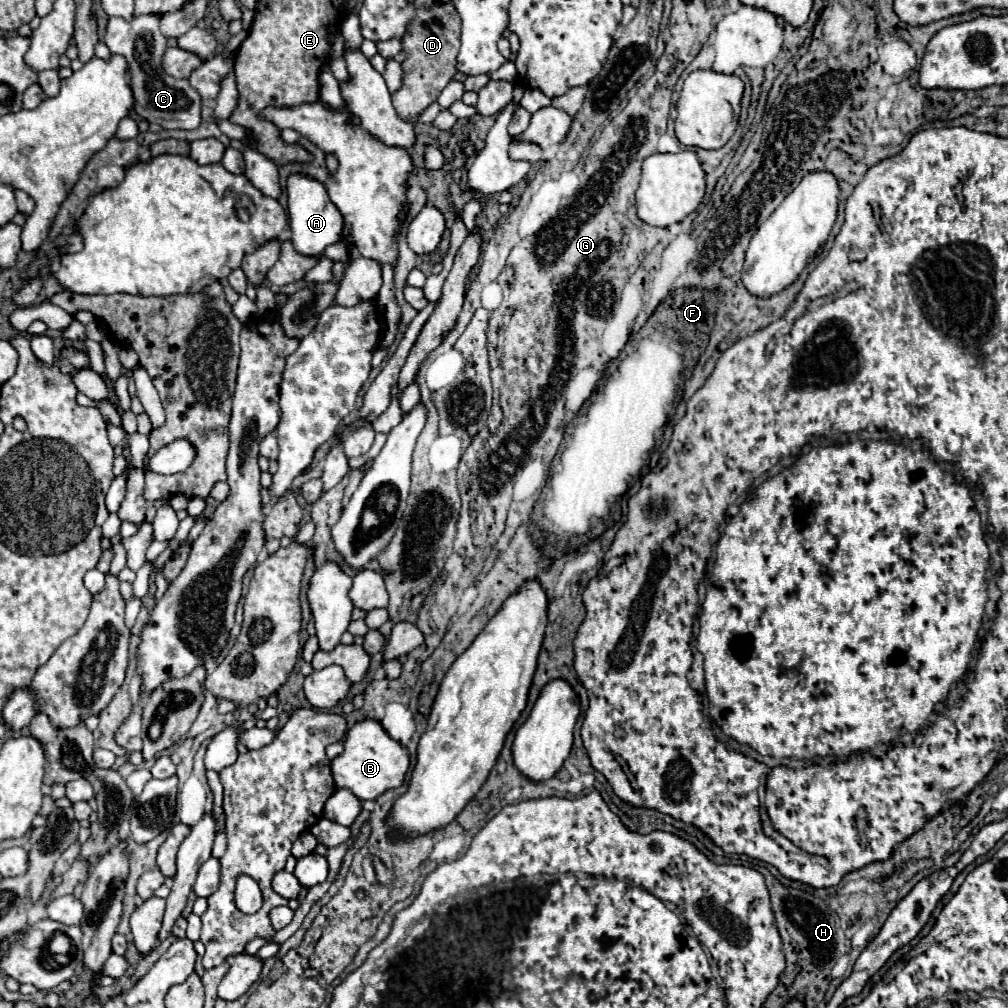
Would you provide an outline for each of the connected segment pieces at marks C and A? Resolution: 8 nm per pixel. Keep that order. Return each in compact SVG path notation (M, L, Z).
M112 16L106 26L104 42L112 54L122 54L130 64L128 80L136 98L136 114L148 122L160 124L164 130L194 130L200 126L200 94L186 80L176 80L164 74L160 60L166 50L166 36L160 32L158 22L160 16L138 16L132 20Z
M294 174L288 178L288 216L290 216L290 230L292 242L298 254L302 256L320 256L328 244L334 244L342 236L342 220L336 206L328 200L326 188L312 178L302 174Z

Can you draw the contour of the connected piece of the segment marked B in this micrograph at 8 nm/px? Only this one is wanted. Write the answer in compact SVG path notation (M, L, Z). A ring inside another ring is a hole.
M360 720L348 728L344 736L344 752L332 760L332 776L336 788L350 790L360 800L376 800L384 790L398 788L410 766L406 748L392 740L378 720Z

